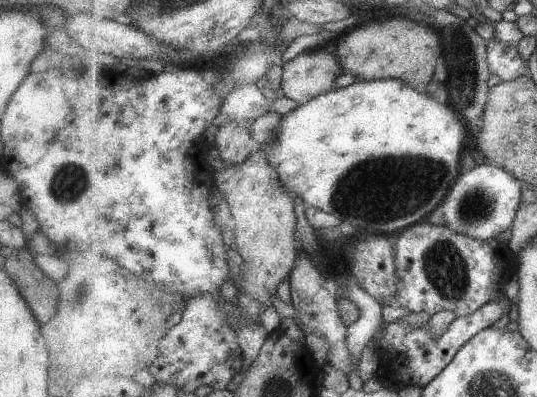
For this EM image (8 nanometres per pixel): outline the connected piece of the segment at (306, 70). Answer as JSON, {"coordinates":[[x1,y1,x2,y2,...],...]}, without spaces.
{"coordinates":[[324,47,304,51,283,68,284,93,301,105,332,92,339,76,346,73,339,57]]}

